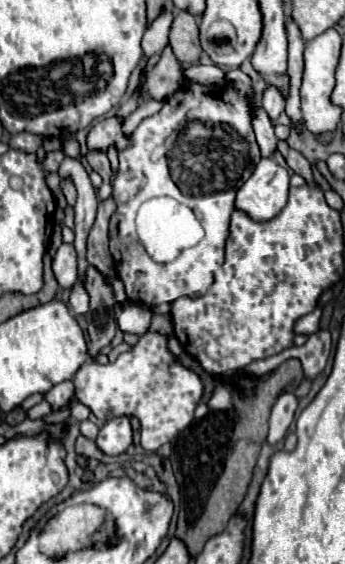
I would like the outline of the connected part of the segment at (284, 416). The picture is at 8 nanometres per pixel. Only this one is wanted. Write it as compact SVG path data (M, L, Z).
M281 393L269 417L269 435L267 435L269 443L277 443L285 437L289 425L293 423L295 409L297 409L297 397L293 393Z

